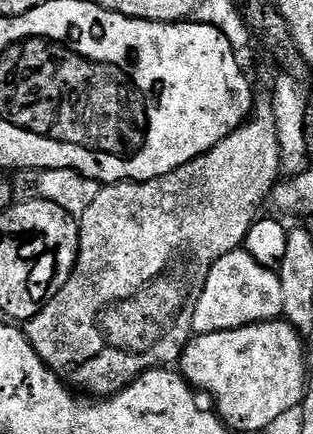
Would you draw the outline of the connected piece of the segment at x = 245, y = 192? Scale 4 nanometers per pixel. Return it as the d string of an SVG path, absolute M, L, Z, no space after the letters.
M259 93L256 98L256 109L246 119L239 130L233 130L228 137L220 140L220 144L213 146L208 152L196 156L190 162L186 162L180 168L160 176L156 180L147 182L115 182L103 185L100 196L88 207L78 222L78 259L74 265L74 271L70 278L44 304L39 314L25 323L24 333L32 348L40 356L48 370L51 370L57 378L61 378L67 386L86 396L109 396L118 394L125 386L131 386L137 378L142 375L143 370L157 370L159 368L170 368L181 359L182 353L186 351L186 345L192 337L192 316L196 304L200 300L200 292L204 292L204 284L208 280L208 272L224 256L228 256L233 250L239 249L245 243L248 232L256 224L254 218L262 201L271 197L272 191L279 181L278 169L284 162L281 145L278 142L277 118L274 115L273 101L269 93Z

